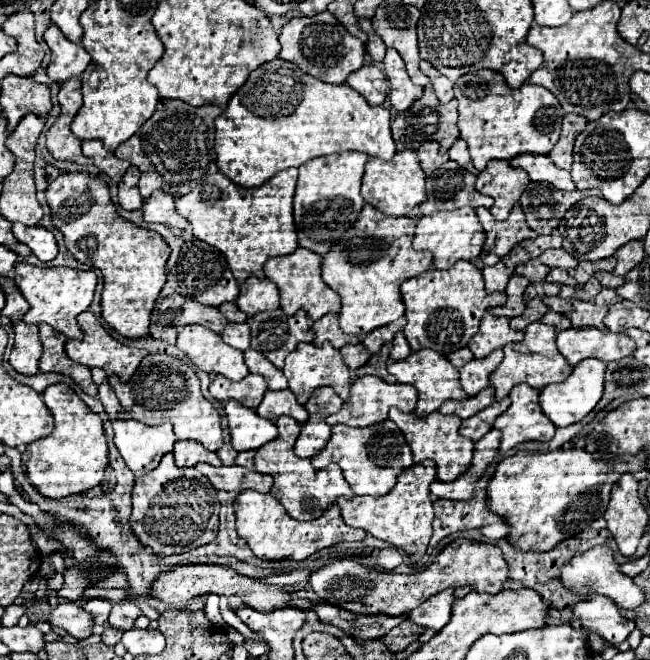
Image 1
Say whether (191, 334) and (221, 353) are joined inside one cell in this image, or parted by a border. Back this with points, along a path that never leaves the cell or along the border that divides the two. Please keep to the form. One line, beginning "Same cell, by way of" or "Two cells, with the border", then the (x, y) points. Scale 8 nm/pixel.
Same cell, by way of (204, 347)

